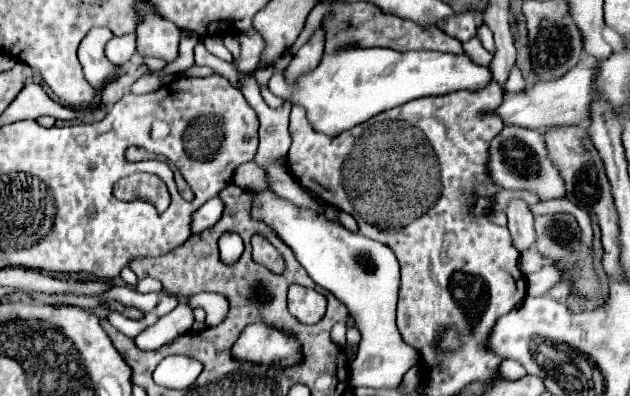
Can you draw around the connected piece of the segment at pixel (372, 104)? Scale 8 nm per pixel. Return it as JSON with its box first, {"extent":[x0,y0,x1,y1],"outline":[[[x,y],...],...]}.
{"extent":[268,46,492,136],"outline":[[[352,46],[336,54],[324,54],[314,70],[302,74],[294,82],[290,82],[282,72],[274,74],[268,82],[268,88],[272,94],[288,100],[290,104],[302,106],[306,110],[306,118],[310,126],[316,132],[322,132],[326,136],[338,136],[340,132],[350,130],[384,110],[402,106],[404,102],[410,102],[422,96],[440,96],[440,94],[450,94],[454,90],[482,90],[490,82],[490,78],[492,78],[490,68],[474,64],[466,54],[448,54],[448,52],[436,52],[436,50],[398,52],[392,48]]]}

